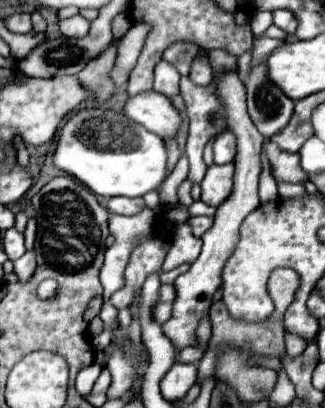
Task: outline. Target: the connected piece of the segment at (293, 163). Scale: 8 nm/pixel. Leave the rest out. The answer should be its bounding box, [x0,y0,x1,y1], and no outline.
[263,142,307,184]

